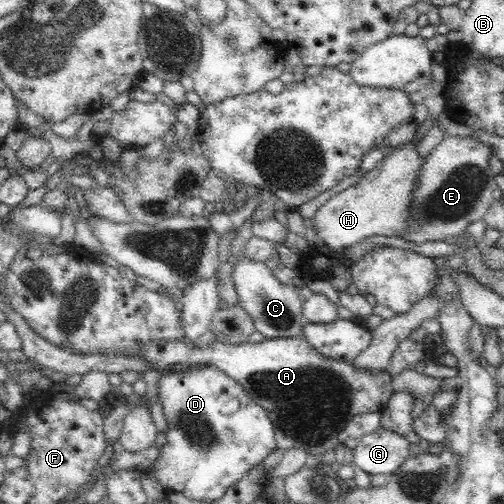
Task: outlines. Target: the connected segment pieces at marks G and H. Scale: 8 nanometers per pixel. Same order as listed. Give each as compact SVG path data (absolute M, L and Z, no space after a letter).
M378 428L357 439L352 465L370 476L392 475L409 457L407 437Z
M416 142L398 145L401 149L390 152L376 168L368 171L366 176L339 194L334 194L315 211L309 232L315 229L315 234L327 248L340 250L348 248L368 238L381 234L384 236L400 236L405 231L407 204L415 178L421 167L416 155Z

